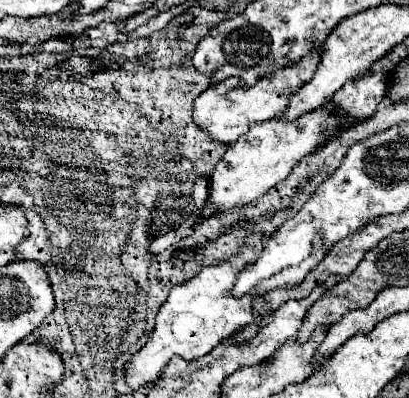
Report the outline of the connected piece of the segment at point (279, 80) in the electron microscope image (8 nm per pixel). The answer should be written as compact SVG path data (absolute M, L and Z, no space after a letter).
M313 41L311 53L301 57L297 63L291 63L289 67L281 67L269 73L267 77L261 77L253 87L239 89L239 81L235 81L235 77L229 77L219 85L211 85L205 93L201 93L195 99L193 121L203 129L207 129L213 139L221 143L235 143L243 133L247 133L251 123L279 117L279 113L287 109L287 101L291 99L291 93L295 93L295 89L299 89L303 81L311 81L315 73L315 65L319 65L319 49L323 49L323 43Z

